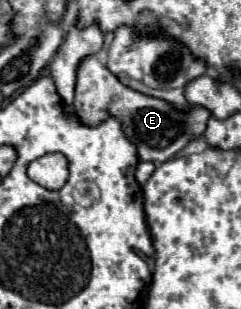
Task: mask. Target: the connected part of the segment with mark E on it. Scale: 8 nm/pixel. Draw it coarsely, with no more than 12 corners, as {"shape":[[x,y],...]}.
{"shape":[[95,56],[73,108],[123,122],[139,158],[167,162],[203,136],[211,112],[177,110],[125,86]]}

